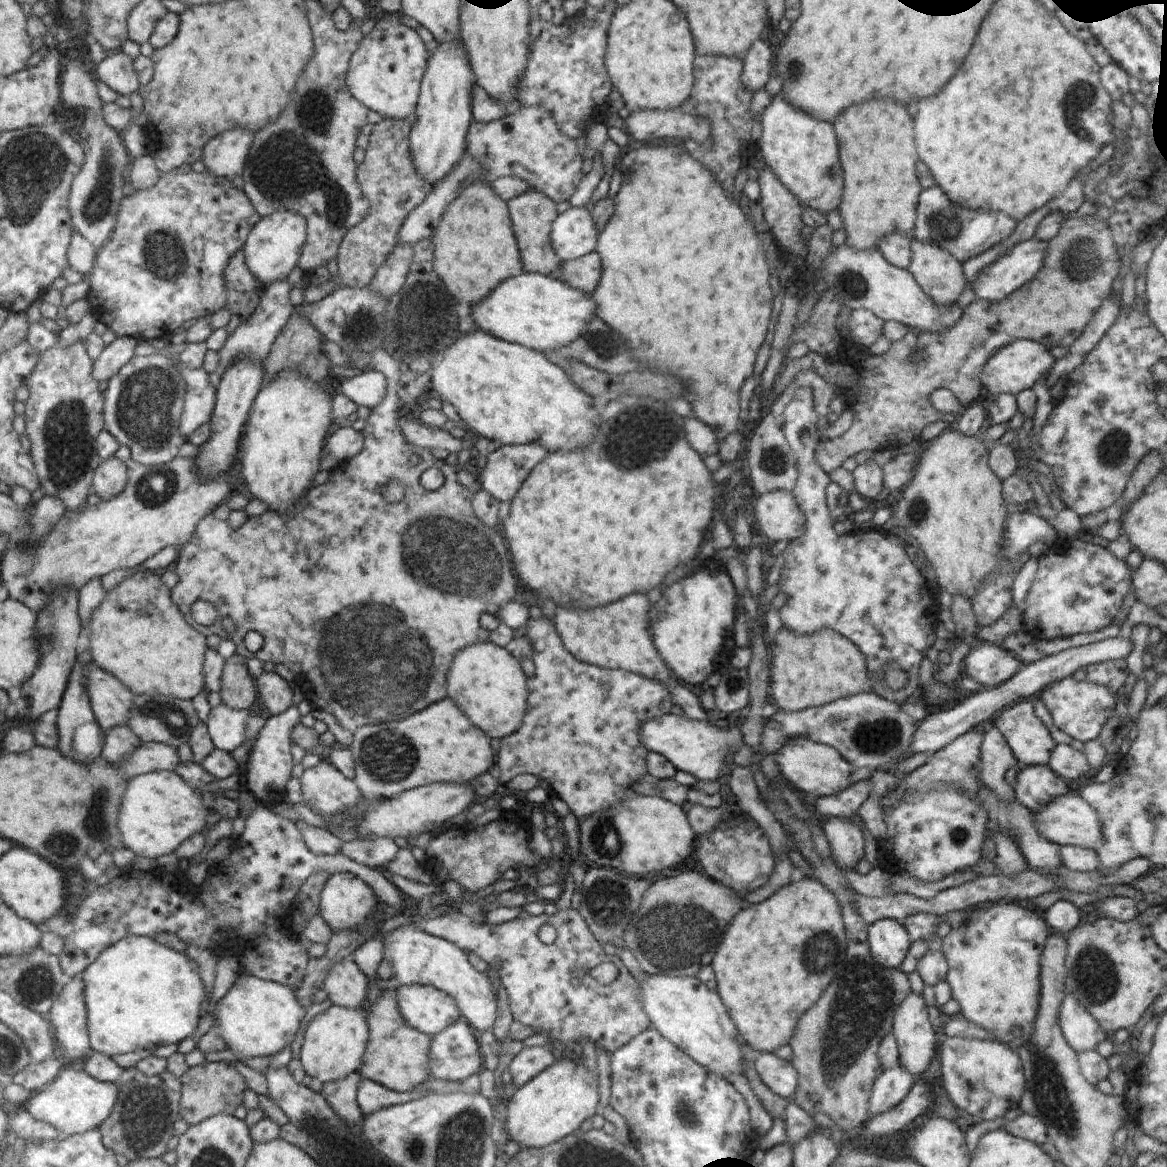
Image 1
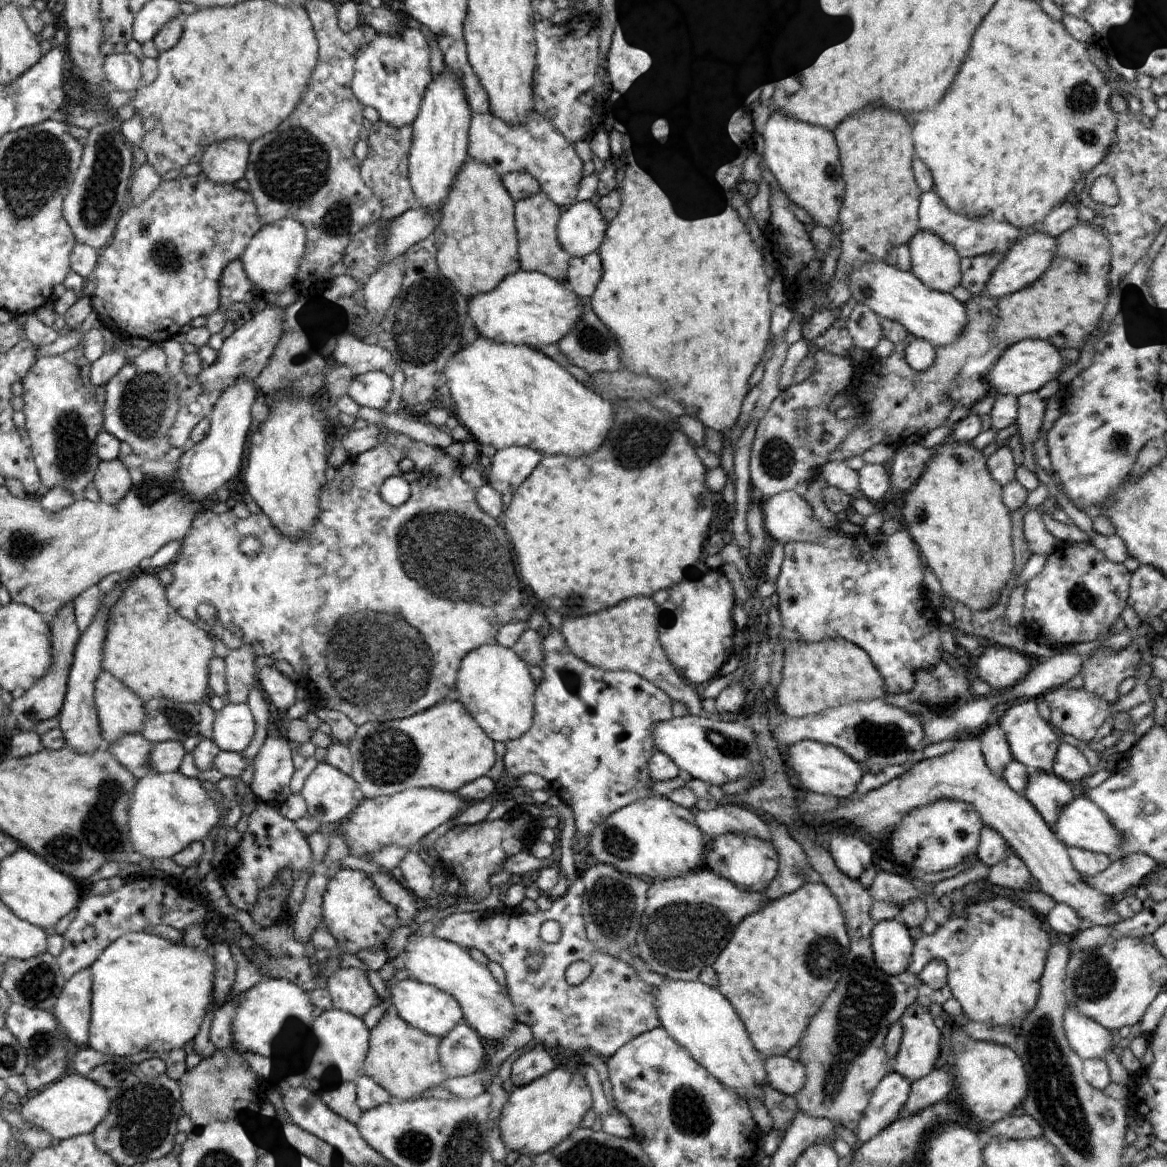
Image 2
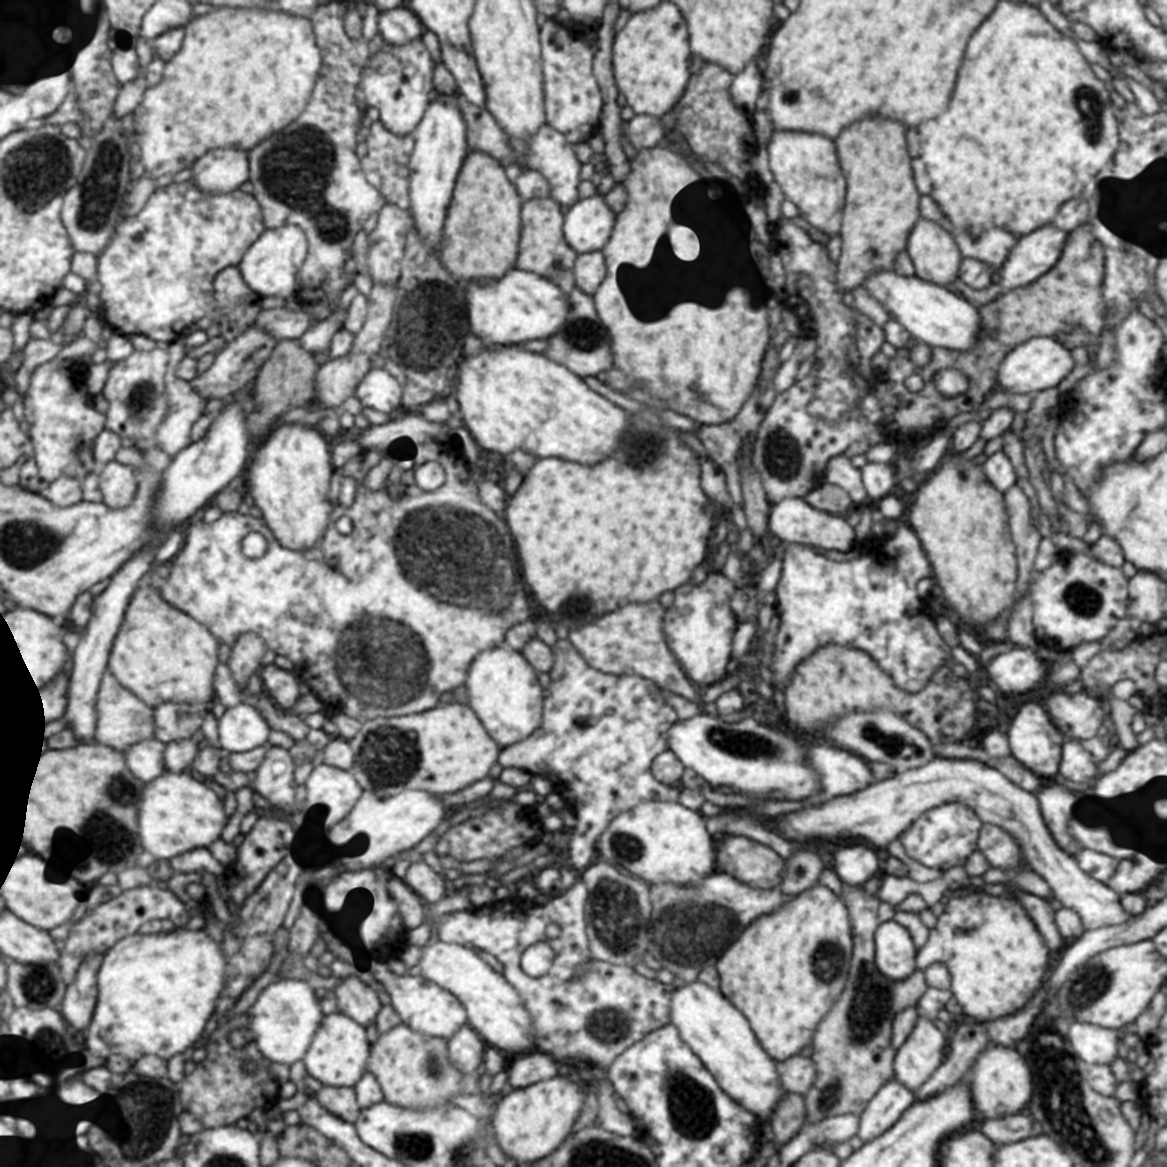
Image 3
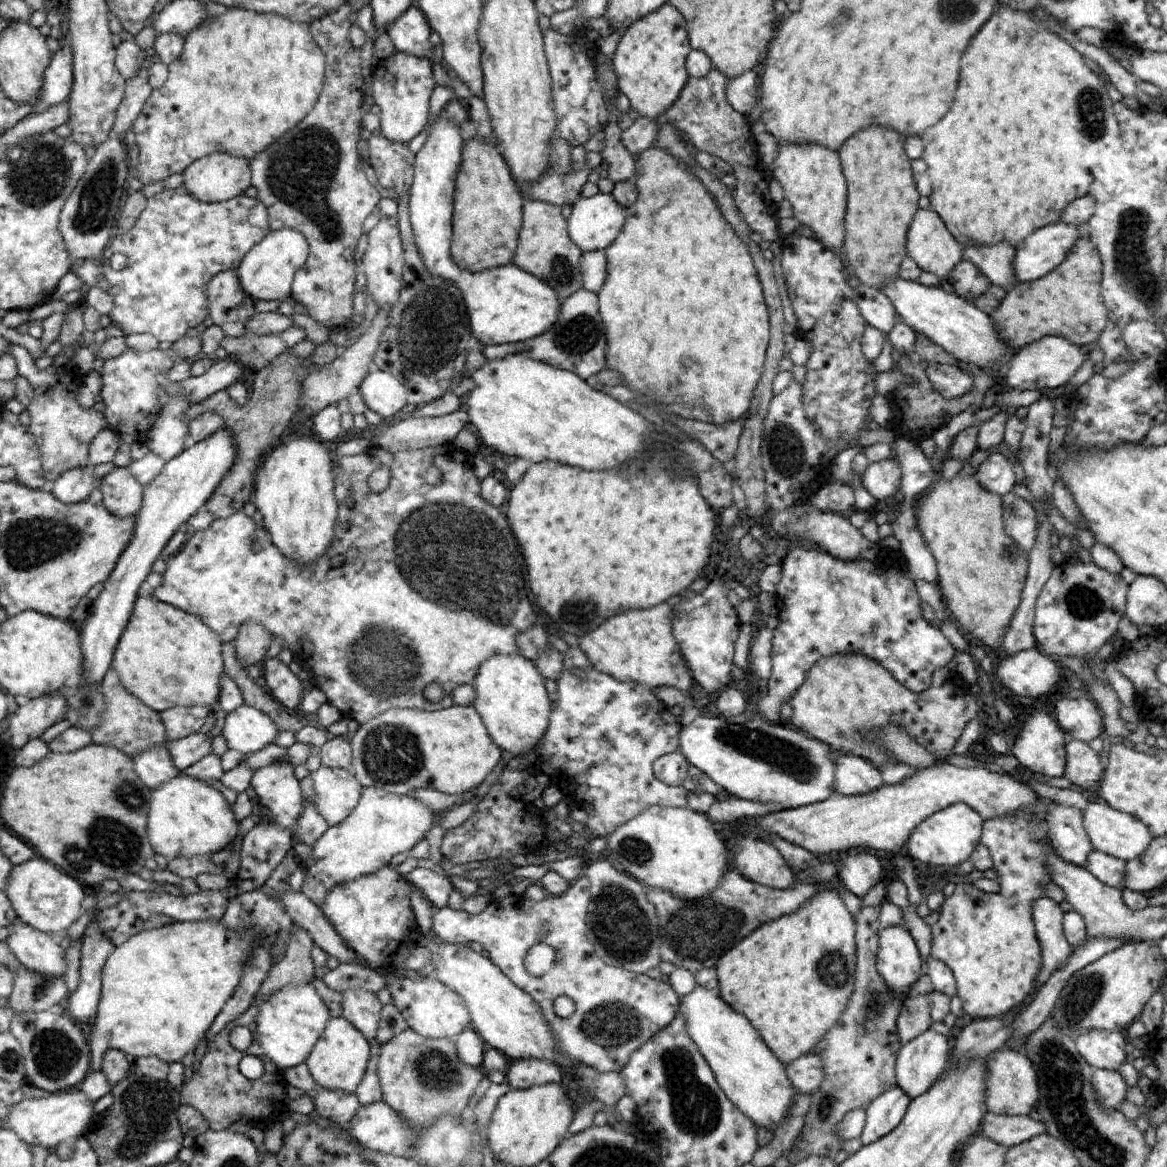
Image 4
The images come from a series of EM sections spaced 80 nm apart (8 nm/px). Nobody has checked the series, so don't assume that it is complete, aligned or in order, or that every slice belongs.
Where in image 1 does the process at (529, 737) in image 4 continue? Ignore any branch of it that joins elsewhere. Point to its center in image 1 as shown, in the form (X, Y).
(489, 684)

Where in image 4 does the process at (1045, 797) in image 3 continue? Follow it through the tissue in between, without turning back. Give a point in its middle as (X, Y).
(1069, 839)

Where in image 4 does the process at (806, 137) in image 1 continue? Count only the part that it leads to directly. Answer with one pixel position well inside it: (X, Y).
(812, 179)

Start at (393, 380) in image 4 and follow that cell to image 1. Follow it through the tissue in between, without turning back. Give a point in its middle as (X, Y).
(369, 389)

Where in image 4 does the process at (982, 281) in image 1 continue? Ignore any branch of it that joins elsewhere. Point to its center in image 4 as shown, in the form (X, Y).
(1044, 250)

